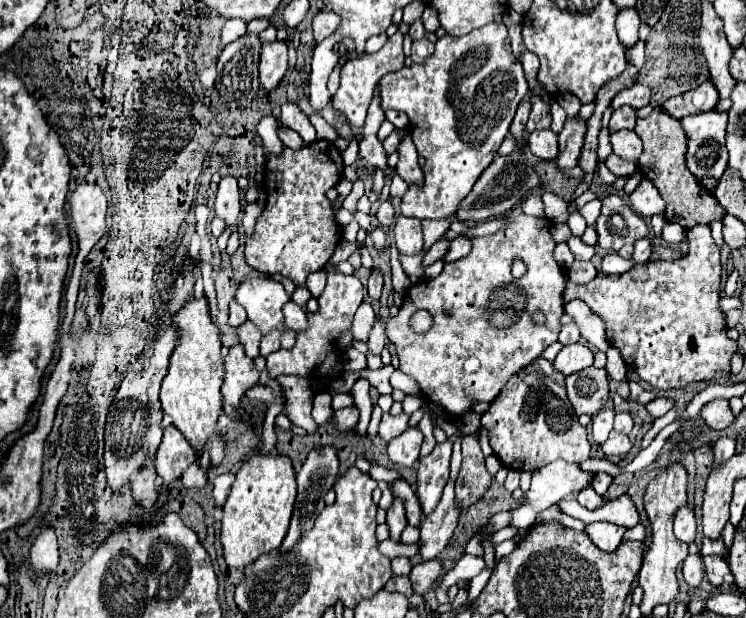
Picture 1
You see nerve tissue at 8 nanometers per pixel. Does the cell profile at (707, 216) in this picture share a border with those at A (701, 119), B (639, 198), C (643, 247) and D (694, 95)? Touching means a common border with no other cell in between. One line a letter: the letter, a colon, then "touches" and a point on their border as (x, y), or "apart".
A: touches (686, 152)
B: touches (658, 192)
C: apart
D: touches (669, 114)

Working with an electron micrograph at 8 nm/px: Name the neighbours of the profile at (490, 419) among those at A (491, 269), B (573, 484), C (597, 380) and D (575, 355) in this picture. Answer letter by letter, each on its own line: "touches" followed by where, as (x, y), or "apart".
A: touches (511, 376)
B: touches (555, 460)
C: touches (568, 397)
D: touches (557, 370)

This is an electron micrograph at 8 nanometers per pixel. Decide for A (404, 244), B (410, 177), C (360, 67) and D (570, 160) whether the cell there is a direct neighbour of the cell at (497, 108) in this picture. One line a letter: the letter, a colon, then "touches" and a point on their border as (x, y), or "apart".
A: touches (410, 217)
B: touches (422, 183)
C: touches (388, 73)
D: apart

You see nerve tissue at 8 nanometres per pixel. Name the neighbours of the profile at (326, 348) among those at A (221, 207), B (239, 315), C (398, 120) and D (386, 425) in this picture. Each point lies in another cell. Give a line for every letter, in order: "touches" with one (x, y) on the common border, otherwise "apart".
A: apart
B: apart
C: apart
D: apart

